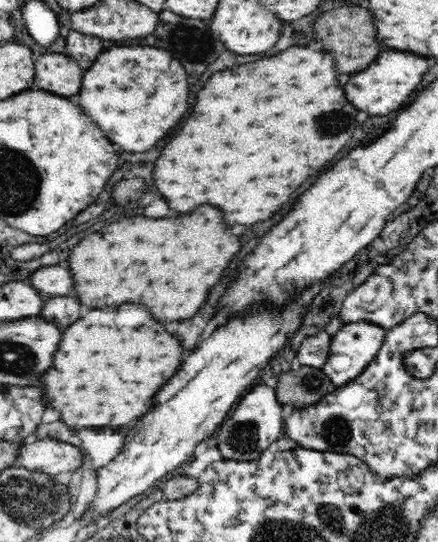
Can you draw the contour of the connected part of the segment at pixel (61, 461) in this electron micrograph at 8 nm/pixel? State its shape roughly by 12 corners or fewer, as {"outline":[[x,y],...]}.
{"outline":[[54,439],[16,448],[16,465],[53,478],[78,469],[81,450]]}

